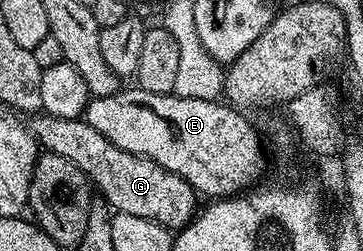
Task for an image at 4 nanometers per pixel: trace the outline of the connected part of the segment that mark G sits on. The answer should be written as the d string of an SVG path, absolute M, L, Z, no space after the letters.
M36 112L30 115L29 129L36 142L46 153L65 156L65 160L73 160L73 164L77 164L77 168L81 168L81 172L85 172L91 179L98 195L111 205L115 214L128 213L129 216L144 217L145 220L155 221L168 228L188 226L192 218L195 217L197 192L184 178L161 168L161 164L157 164L145 156L127 152L125 148L117 148L117 144L113 144L113 140L105 140L105 136L101 136L101 132L97 132L97 128L90 126L86 120L62 118L61 116Z

